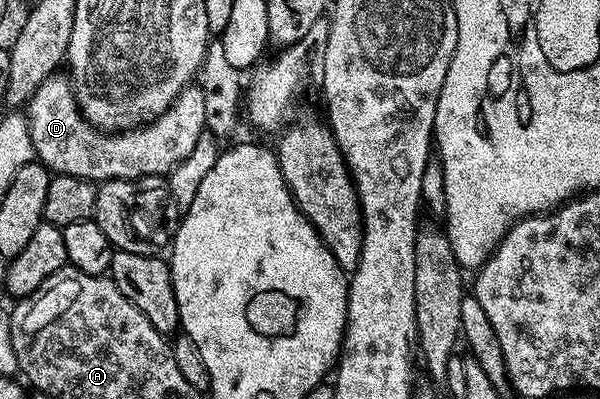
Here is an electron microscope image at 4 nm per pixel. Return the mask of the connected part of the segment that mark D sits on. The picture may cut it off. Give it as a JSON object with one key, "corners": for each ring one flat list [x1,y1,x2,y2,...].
{"corners":[[65,74,48,76,27,105,29,133,36,159,50,173,94,182,165,176,172,168,182,167,206,129,205,113,204,90,200,86,190,86,182,90,175,103,156,120,124,131,102,132,81,115,70,77]]}

